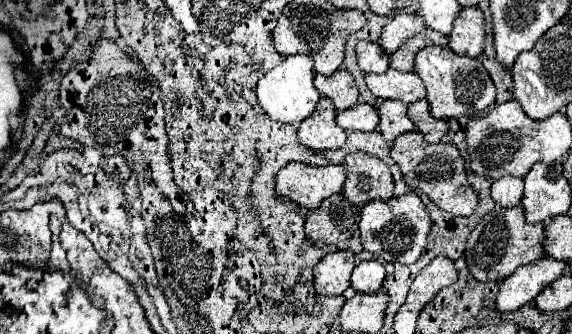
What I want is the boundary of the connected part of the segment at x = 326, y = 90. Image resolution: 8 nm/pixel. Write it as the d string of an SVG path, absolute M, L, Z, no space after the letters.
M337 70L331 76L317 74L315 86L321 92L321 96L333 100L337 110L347 110L355 102L359 102L359 90L355 86L355 78L347 70Z

